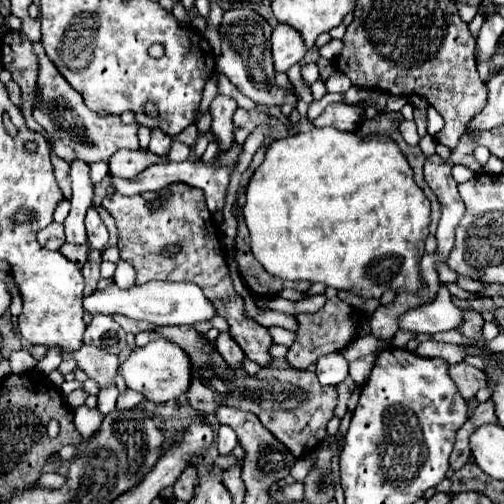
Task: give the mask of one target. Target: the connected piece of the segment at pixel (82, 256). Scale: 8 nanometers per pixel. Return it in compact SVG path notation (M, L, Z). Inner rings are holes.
M65 243L61 249L59 249L69 261L73 261L79 269L85 265L87 261L87 255L89 255L89 245L71 245L71 243Z

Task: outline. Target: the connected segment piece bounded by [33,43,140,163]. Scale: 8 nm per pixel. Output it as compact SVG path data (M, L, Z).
M33 43L33 53L39 59L39 77L37 77L37 97L33 105L33 117L49 135L51 145L55 147L55 155L67 163L87 161L93 163L97 159L109 161L116 151L122 148L137 150L140 148L138 139L139 125L129 123L123 125L117 115L99 117L89 111L83 103L83 97L65 81L65 77L55 69L49 57L43 51L41 43Z

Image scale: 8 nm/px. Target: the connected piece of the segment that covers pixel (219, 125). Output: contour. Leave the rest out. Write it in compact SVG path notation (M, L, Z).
M217 95L211 103L211 115L213 115L213 133L215 141L219 145L219 153L225 153L235 143L233 137L233 115L237 111L237 101L225 95Z

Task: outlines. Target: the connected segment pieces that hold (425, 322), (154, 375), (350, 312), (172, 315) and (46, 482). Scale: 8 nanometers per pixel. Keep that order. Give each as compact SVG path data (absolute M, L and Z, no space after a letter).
M441 285L439 295L433 303L415 307L399 319L399 329L431 335L439 331L459 329L459 325L463 325L463 311L453 305L445 285Z
M153 337L145 347L135 349L131 357L121 365L121 375L125 383L143 393L153 403L167 403L183 395L191 385L191 359L189 355L173 341L163 337Z
M333 297L333 299L327 299L327 303L317 313L299 313L295 315L295 319L297 319L297 337L295 337L295 343L289 347L285 359L293 369L303 371L315 365L319 357L327 353L343 351L357 337L361 313L351 305L347 305L345 301L341 301L339 297Z
M149 281L147 285L133 285L131 289L119 289L115 283L105 289L93 291L89 297L83 297L83 311L91 315L125 315L139 321L149 321L155 325L191 325L197 321L211 321L215 309L211 309L207 297L195 283L167 283L167 281Z
M41 473L41 477L39 477L39 485L57 489L59 485L63 485L63 475L59 475L59 473Z

